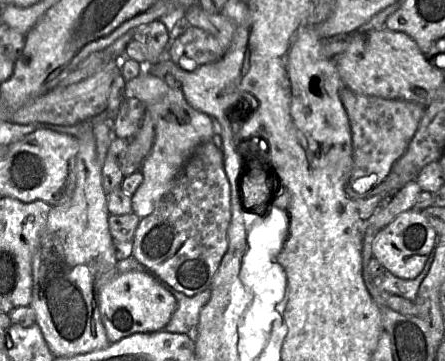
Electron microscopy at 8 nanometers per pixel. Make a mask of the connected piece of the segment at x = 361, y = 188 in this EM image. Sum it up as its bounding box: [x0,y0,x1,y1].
[339,85,425,199]

